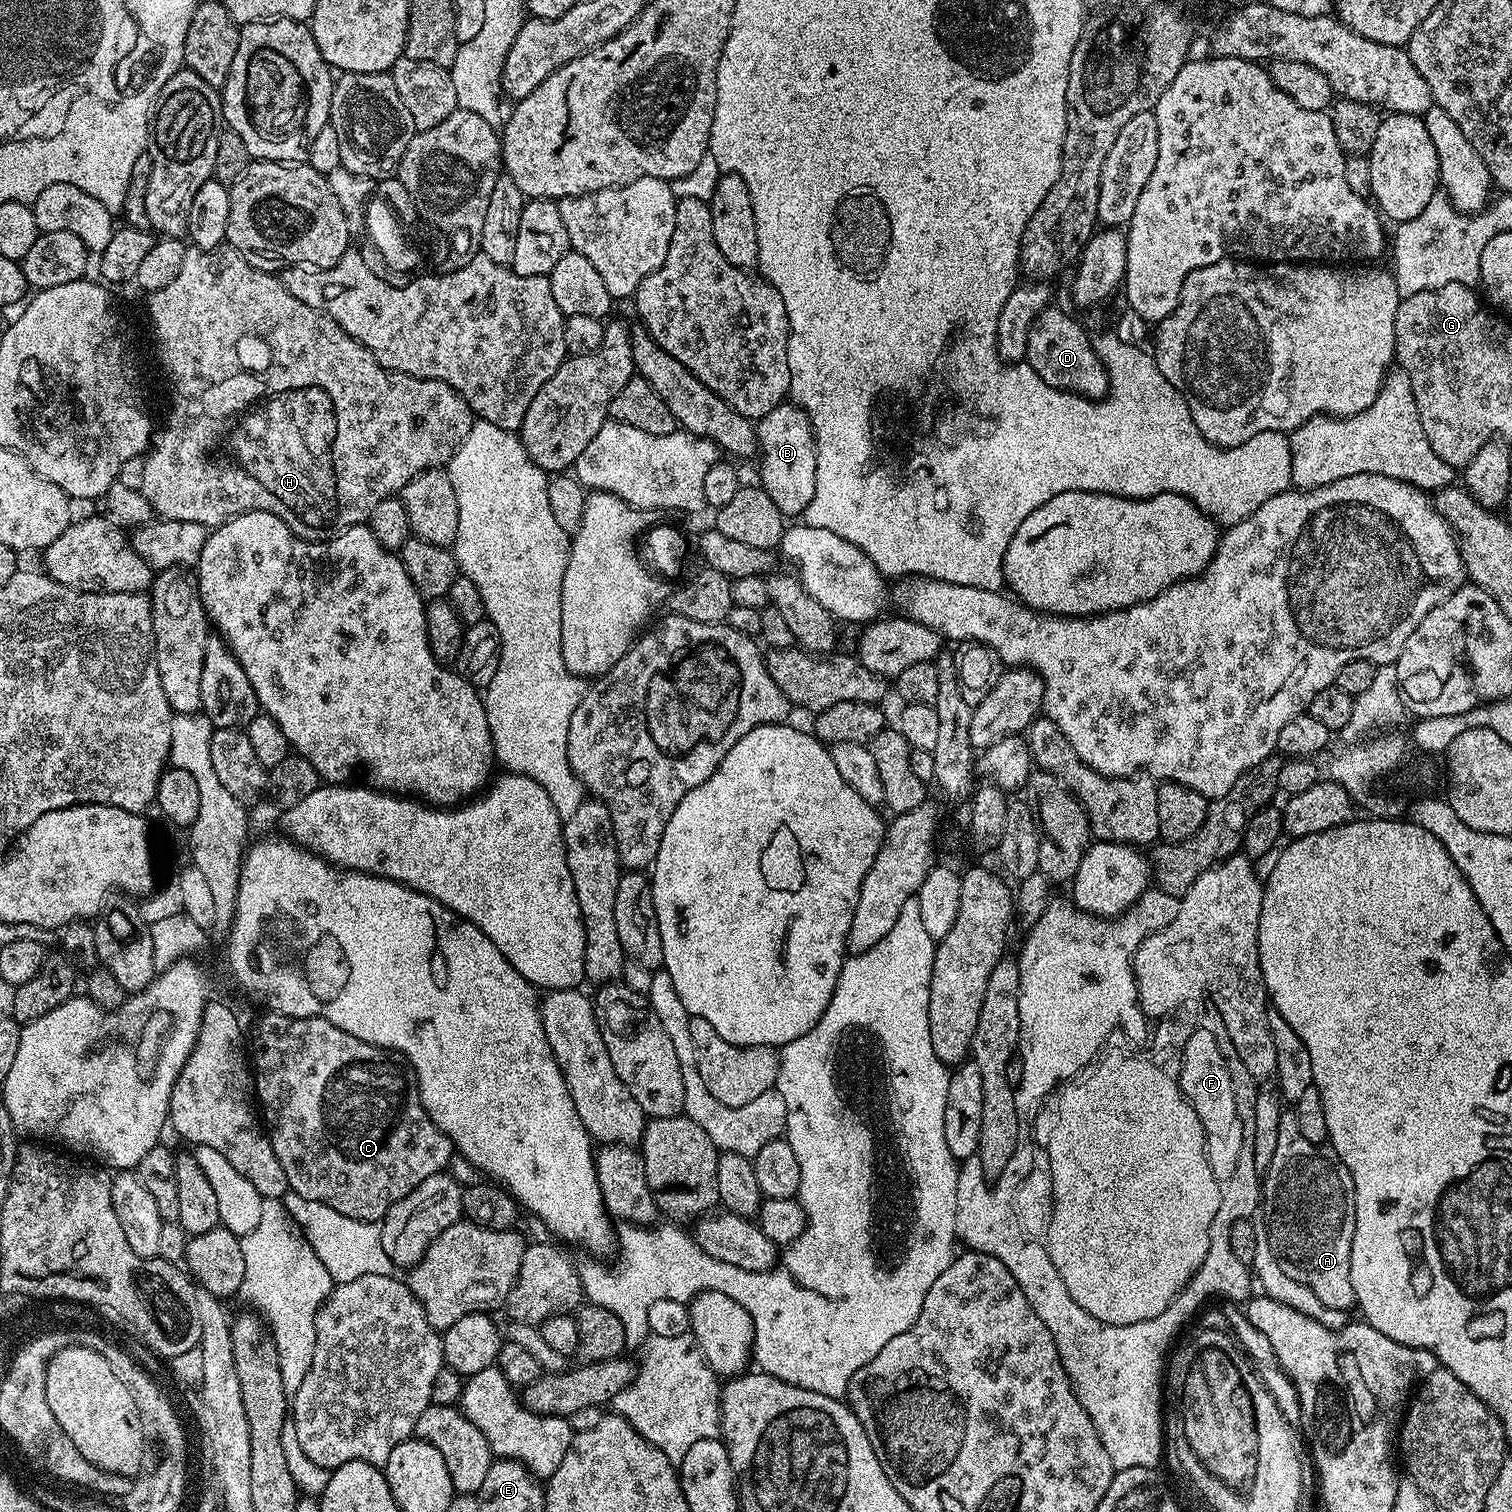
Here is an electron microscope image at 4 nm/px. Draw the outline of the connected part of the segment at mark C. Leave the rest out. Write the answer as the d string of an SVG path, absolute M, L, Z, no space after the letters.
M268 1012L260 1020L260 1025L256 1028L256 1064L254 1060L254 1091L259 1107L262 1109L262 1120L266 1125L268 1139L274 1146L274 1154L278 1154L278 1162L282 1162L282 1170L286 1170L286 1178L291 1191L302 1194L302 1198L310 1198L314 1202L322 1202L326 1206L330 1206L334 1210L338 1210L338 1214L346 1214L346 1218L354 1218L355 1220L371 1220L373 1222L383 1221L384 1215L390 1210L390 1206L394 1206L402 1198L406 1198L406 1194L410 1194L422 1182L426 1182L426 1178L430 1178L434 1174L445 1171L448 1167L449 1160L454 1155L452 1140L448 1135L437 1126L428 1116L428 1111L422 1106L420 1101L420 1088L416 1084L416 1074L412 1070L412 1065L408 1063L405 1057L401 1056L395 1050L389 1050L387 1047L379 1048L370 1042L362 1042L359 1036L354 1034L346 1034L344 1028L339 1028L330 1023L326 1018L322 1018L318 1014L310 1016L289 1016L283 1012Z

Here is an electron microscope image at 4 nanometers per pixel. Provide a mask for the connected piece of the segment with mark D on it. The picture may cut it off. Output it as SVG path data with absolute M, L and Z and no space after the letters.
M1049 306L1034 318L1028 335L1026 363L1052 388L1093 401L1102 401L1109 391L1107 371L1095 352L1093 337L1068 312Z

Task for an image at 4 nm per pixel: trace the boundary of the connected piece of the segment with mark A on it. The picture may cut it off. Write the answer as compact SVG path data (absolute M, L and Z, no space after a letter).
M1284 1110L1280 1113L1278 1122L1278 1146L1274 1150L1274 1158L1270 1158L1270 1166L1262 1174L1262 1215L1264 1217L1263 1231L1268 1234L1270 1250L1274 1250L1274 1258L1278 1258L1278 1266L1282 1266L1294 1282L1302 1282L1302 1286L1310 1286L1314 1294L1321 1302L1326 1302L1334 1310L1348 1312L1356 1304L1354 1286L1350 1282L1350 1250L1352 1249L1352 1239L1354 1238L1354 1226L1356 1225L1356 1199L1354 1198L1354 1178L1350 1178L1350 1170L1338 1158L1338 1154L1327 1143L1315 1144L1308 1139L1302 1138L1302 1129L1298 1126L1298 1118L1295 1111Z

